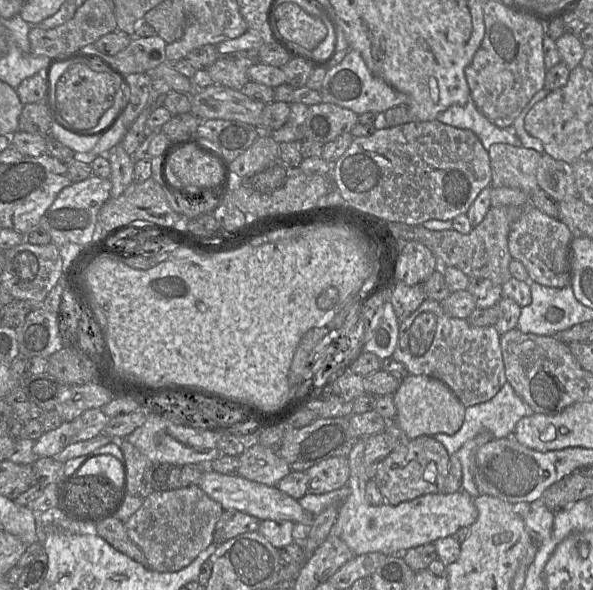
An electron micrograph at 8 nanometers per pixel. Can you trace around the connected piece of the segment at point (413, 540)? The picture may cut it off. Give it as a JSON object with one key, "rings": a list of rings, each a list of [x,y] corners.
{"rings":[[[359,439],[347,456],[350,467],[349,495],[339,505],[338,518],[330,532],[341,538],[355,555],[370,552],[402,554],[410,548],[452,536],[459,528],[471,526],[478,518],[474,498],[462,489],[451,494],[429,493],[398,505],[386,502],[382,505],[371,504],[366,497],[369,479],[363,465],[364,453],[365,439]]]}

